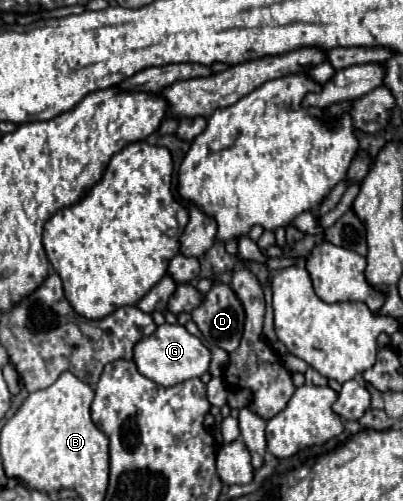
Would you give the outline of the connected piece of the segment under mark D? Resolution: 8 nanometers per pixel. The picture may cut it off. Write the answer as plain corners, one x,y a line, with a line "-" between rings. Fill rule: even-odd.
213,283
203,303
193,311
193,321
209,345
231,353
243,337
245,309
229,285

